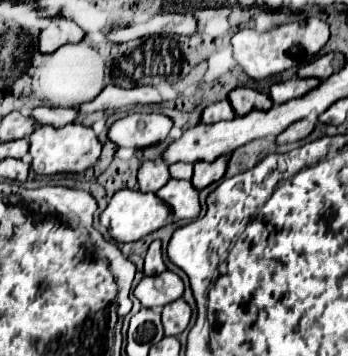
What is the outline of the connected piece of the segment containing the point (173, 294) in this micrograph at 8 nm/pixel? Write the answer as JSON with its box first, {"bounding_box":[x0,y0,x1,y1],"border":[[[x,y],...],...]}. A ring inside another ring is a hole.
{"bounding_box":[133,270,183,308],"border":[[[169,270],[159,276],[143,276],[133,294],[147,308],[161,308],[183,296],[183,280]]]}

